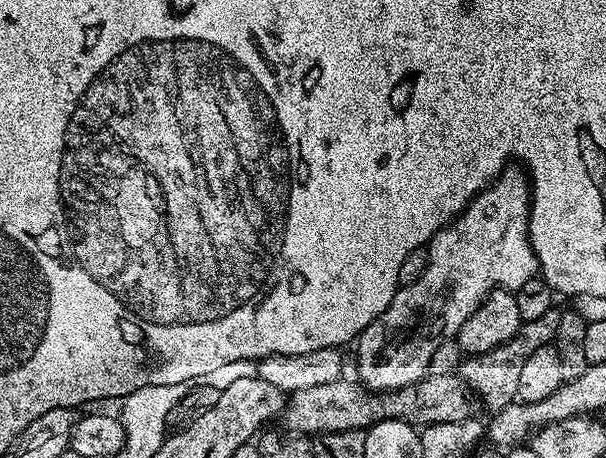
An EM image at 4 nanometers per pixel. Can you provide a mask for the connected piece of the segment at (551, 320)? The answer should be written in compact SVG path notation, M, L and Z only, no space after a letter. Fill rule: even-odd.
M553 307L548 310L548 314L540 318L524 320L511 340L479 356L463 359L458 365L456 375L464 381L466 387L479 401L482 399L486 403L487 413L493 414L504 410L509 404L518 400L516 389L520 383L520 373L523 367L528 363L530 355L535 350L540 350L540 346L553 344L556 330L560 327L561 317L562 312L557 307Z

